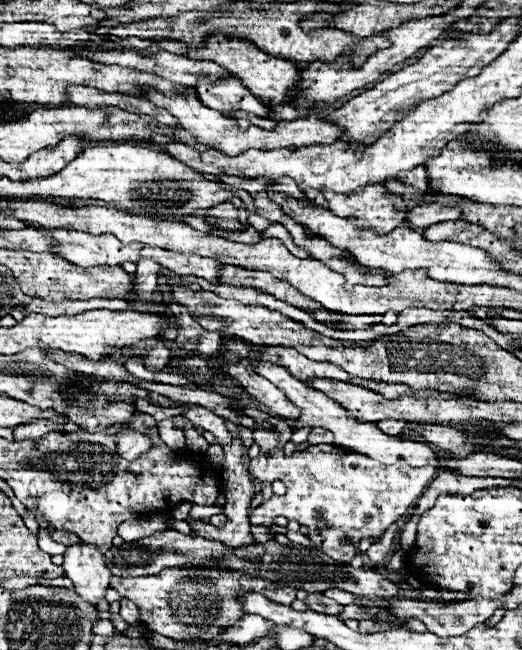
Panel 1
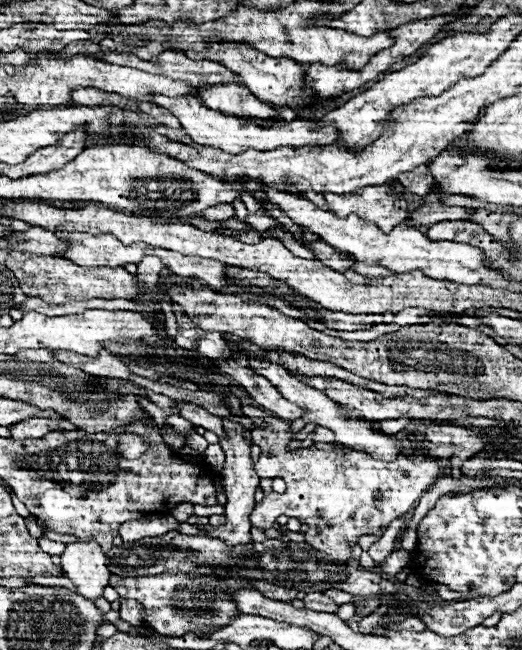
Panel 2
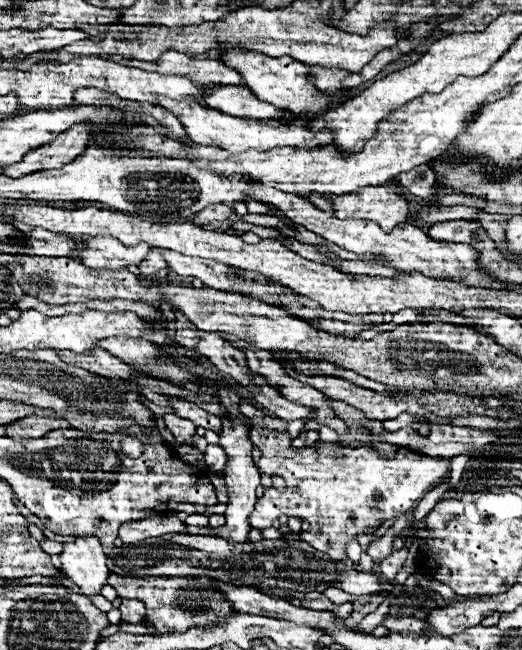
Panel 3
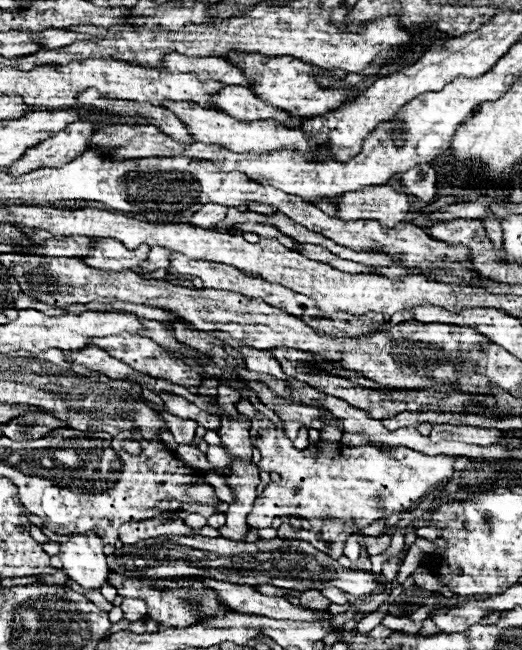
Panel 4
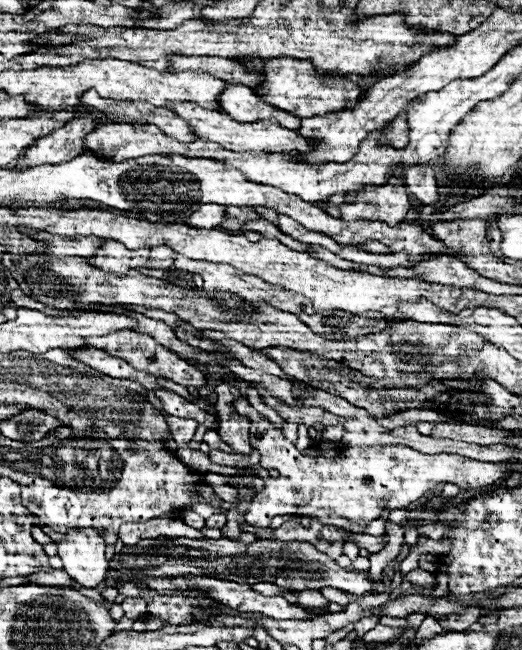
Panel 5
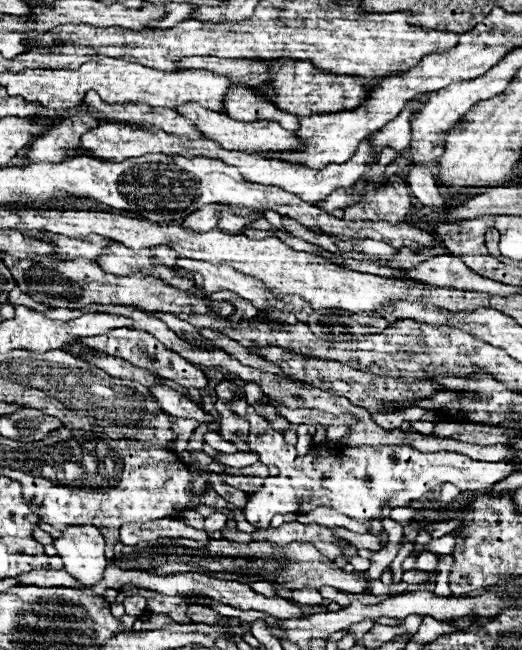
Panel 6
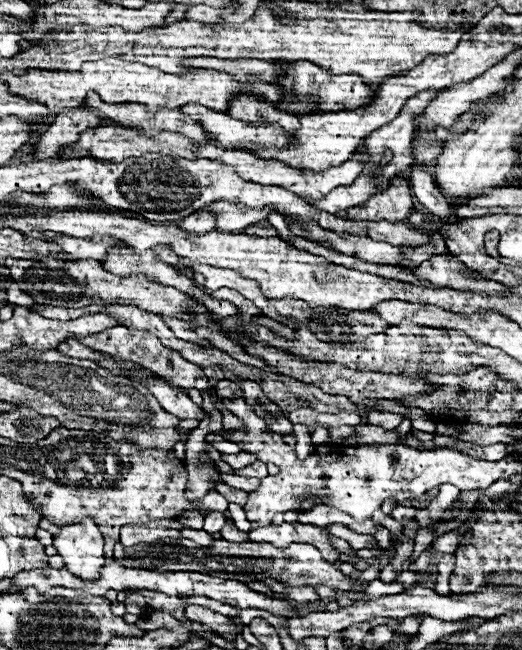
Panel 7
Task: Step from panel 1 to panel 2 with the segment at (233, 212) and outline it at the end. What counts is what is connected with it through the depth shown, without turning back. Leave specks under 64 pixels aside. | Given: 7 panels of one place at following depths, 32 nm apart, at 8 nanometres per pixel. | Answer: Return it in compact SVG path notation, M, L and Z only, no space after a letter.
M218 204L218 206L212 206L212 208L204 210L200 216L204 220L228 220L228 218L236 216L236 210L234 210L232 204Z

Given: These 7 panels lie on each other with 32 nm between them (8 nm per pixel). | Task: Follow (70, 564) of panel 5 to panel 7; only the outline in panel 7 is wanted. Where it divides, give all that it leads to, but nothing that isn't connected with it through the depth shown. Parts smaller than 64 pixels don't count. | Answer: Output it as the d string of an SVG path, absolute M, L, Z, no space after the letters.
M92 520L70 524L54 538L54 548L64 558L68 572L80 580L94 582L100 578L100 570L106 564L104 538Z

